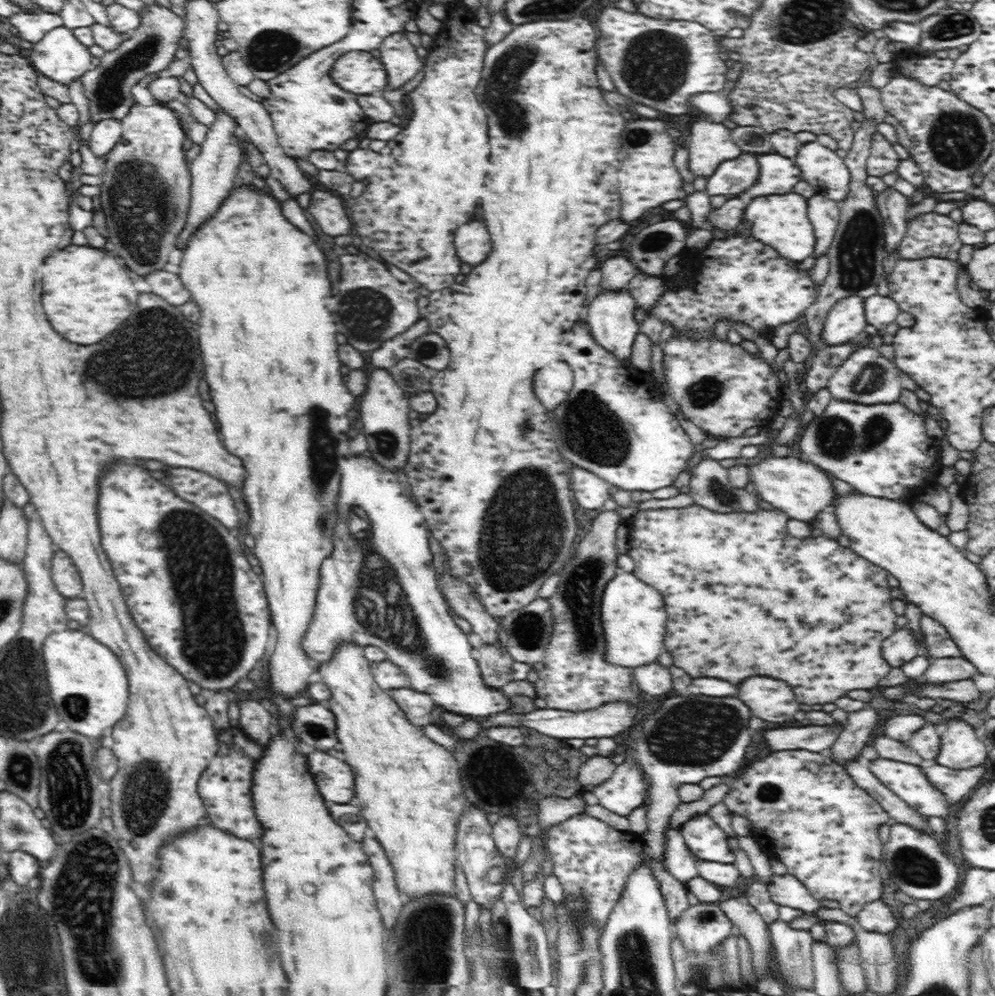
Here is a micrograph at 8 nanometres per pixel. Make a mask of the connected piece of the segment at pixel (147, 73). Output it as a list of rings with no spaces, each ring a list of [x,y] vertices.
[[[162,5],[151,6],[140,14],[141,24],[132,38],[123,41],[118,50],[106,52],[99,67],[94,67],[83,74],[85,94],[89,98],[90,118],[92,122],[104,117],[116,117],[122,120],[129,112],[135,100],[130,93],[130,87],[136,84],[140,78],[150,78],[160,70],[164,70],[176,52],[178,40],[180,40],[184,21],[180,16],[171,12]]]

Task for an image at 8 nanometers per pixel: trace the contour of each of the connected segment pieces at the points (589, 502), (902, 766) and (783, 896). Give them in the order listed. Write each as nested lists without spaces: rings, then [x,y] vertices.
[[[575,465],[569,472],[570,488],[574,492],[576,502],[582,508],[594,510],[600,508],[604,502],[608,502],[611,498],[610,487],[611,484],[601,479],[598,475],[576,467]]]
[[[886,758],[869,760],[865,763],[884,786],[900,796],[900,799],[922,816],[946,817],[948,812],[953,812],[940,792],[924,776],[923,769],[919,765],[912,766],[904,761],[886,760]]]
[[[773,874],[767,889],[772,901],[782,906],[790,906],[804,912],[814,912],[821,904],[796,876],[787,874]]]

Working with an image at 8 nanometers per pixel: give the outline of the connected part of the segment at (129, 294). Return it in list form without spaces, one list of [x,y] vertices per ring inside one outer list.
[[[68,246],[54,252],[38,274],[44,282],[42,304],[54,330],[76,344],[96,344],[114,332],[124,320],[132,316],[138,304],[138,292],[134,288],[128,270],[116,256],[90,246]]]

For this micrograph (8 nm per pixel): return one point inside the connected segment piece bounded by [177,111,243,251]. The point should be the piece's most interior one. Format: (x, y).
(214, 171)

